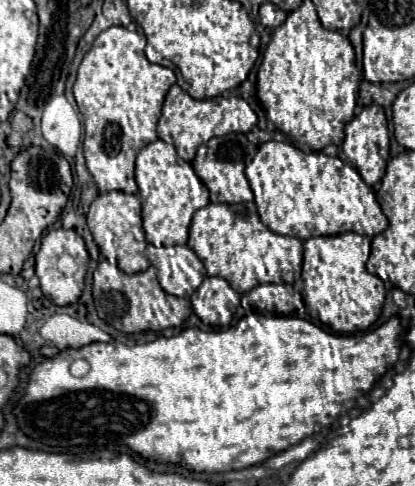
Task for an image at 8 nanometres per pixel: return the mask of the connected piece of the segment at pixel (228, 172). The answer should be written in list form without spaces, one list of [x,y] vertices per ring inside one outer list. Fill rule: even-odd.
[[[228,134],[220,138],[208,140],[200,150],[196,152],[196,158],[192,162],[196,174],[210,190],[210,202],[226,202],[226,204],[238,204],[238,202],[252,202],[254,194],[250,190],[250,184],[246,180],[244,168],[248,158],[248,142],[240,134]]]

